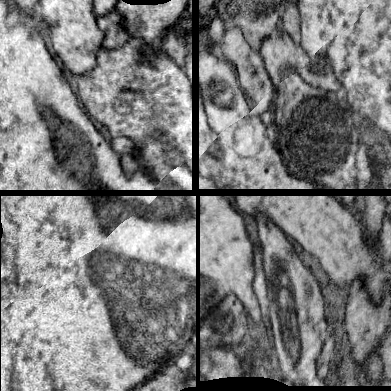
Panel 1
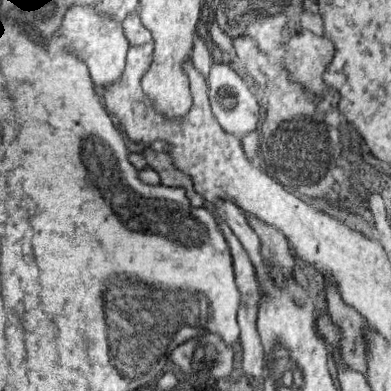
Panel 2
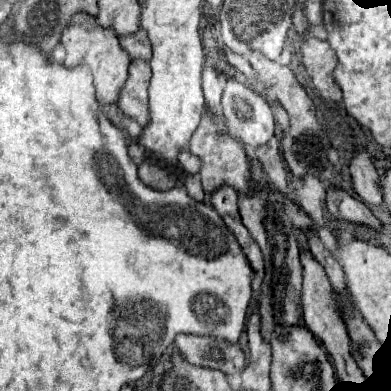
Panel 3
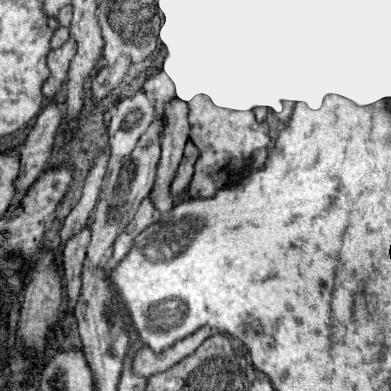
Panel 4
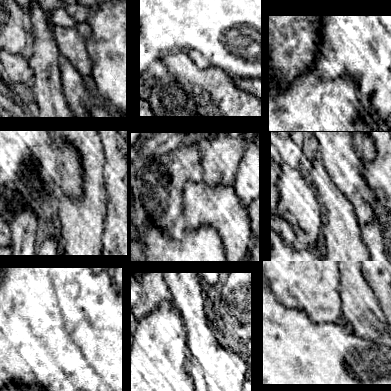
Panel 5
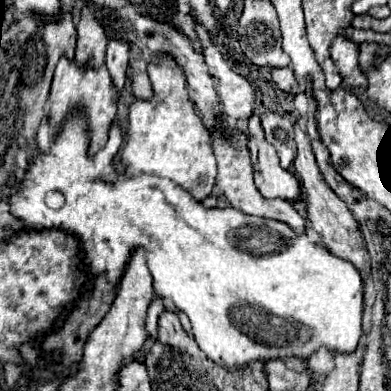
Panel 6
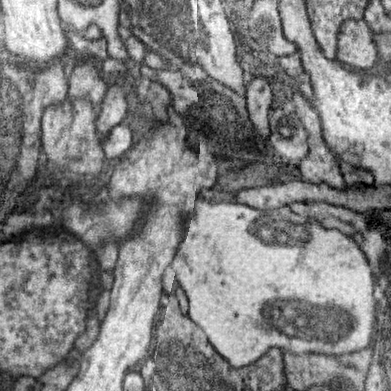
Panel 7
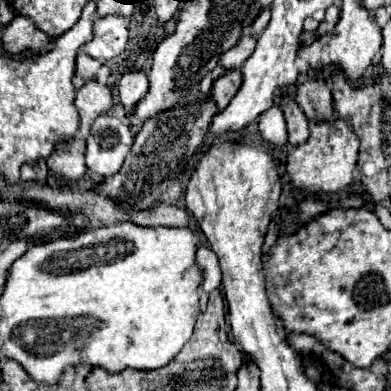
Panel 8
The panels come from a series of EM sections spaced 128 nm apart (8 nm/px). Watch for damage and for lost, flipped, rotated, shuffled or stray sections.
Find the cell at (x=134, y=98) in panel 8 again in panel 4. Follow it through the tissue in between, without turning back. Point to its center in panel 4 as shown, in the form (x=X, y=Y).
(x=74, y=253)

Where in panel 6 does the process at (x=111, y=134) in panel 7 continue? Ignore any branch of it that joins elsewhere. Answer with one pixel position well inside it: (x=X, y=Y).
(x=247, y=288)

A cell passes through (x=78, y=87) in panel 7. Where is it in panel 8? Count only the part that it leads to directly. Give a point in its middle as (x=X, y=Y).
(x=313, y=95)

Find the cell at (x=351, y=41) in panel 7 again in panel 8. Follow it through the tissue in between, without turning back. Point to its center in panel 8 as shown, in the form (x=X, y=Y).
(x=21, y=35)

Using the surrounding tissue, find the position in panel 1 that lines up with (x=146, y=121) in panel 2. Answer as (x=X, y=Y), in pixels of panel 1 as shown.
(x=130, y=116)

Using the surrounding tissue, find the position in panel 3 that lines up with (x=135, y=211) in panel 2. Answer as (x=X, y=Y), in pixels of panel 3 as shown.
(x=139, y=215)

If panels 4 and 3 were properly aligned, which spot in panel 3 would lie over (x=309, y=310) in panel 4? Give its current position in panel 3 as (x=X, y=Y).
(x=81, y=309)

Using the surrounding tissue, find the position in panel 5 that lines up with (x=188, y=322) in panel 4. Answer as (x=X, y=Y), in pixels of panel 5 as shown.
(x=211, y=50)

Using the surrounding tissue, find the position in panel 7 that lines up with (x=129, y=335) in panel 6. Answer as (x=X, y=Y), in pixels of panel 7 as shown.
(x=124, y=350)

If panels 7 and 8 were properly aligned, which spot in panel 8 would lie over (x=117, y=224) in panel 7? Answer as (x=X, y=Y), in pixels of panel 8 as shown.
(x=268, y=215)

